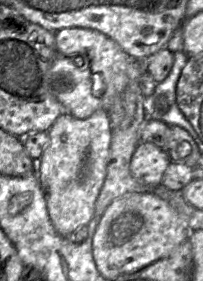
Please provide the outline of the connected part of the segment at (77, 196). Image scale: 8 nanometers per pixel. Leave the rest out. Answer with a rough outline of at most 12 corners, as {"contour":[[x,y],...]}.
{"contour":[[106,109],[60,115],[38,179],[56,232],[95,216],[109,163]]}

